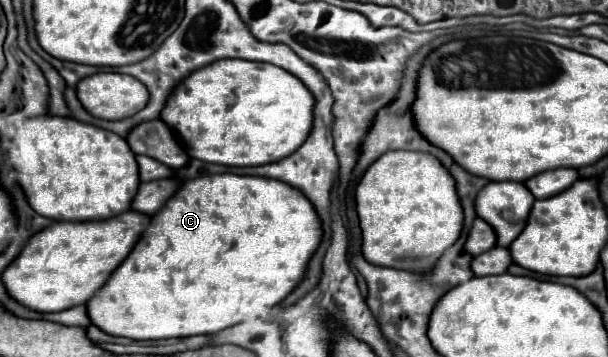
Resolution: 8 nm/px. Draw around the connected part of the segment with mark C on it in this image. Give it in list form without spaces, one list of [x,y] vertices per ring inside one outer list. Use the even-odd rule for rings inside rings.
[[[237,174],[181,178],[181,184],[175,196],[171,196],[171,200],[159,212],[151,216],[149,226],[141,232],[139,242],[129,252],[127,260],[119,264],[115,276],[111,276],[111,280],[107,280],[107,284],[103,284],[99,292],[95,292],[95,300],[91,300],[91,304],[85,304],[85,308],[91,322],[111,336],[123,336],[131,340],[161,340],[161,338],[185,338],[185,336],[195,336],[195,334],[215,334],[235,324],[241,324],[245,320],[251,320],[255,316],[261,316],[265,310],[279,304],[303,278],[305,264],[311,252],[315,252],[319,242],[321,242],[321,222],[315,210],[311,208],[311,202],[303,198],[299,190],[279,180],[269,180],[269,178],[259,178],[259,176],[237,176]]]

